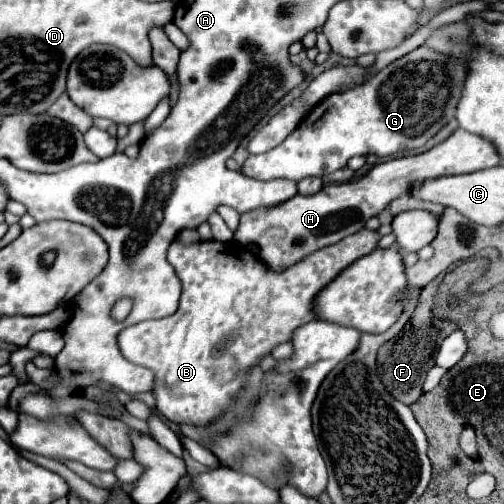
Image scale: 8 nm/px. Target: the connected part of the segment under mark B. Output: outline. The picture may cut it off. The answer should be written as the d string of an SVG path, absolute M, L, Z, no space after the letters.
M362 228L360 232L346 236L338 244L322 248L320 252L310 254L306 260L300 260L292 268L284 272L274 272L266 264L260 262L248 248L240 246L238 242L198 242L198 244L182 244L174 240L168 248L168 262L174 266L176 276L182 282L182 298L180 308L176 314L160 318L160 320L146 320L134 324L120 332L118 344L122 354L144 368L154 372L154 388L152 394L156 398L158 412L170 422L188 422L188 424L208 424L218 414L222 414L236 398L244 376L248 374L250 366L254 366L264 354L270 354L274 346L288 342L292 332L308 322L314 320L312 300L324 284L336 278L348 264L354 260L370 254L380 240L378 232Z

